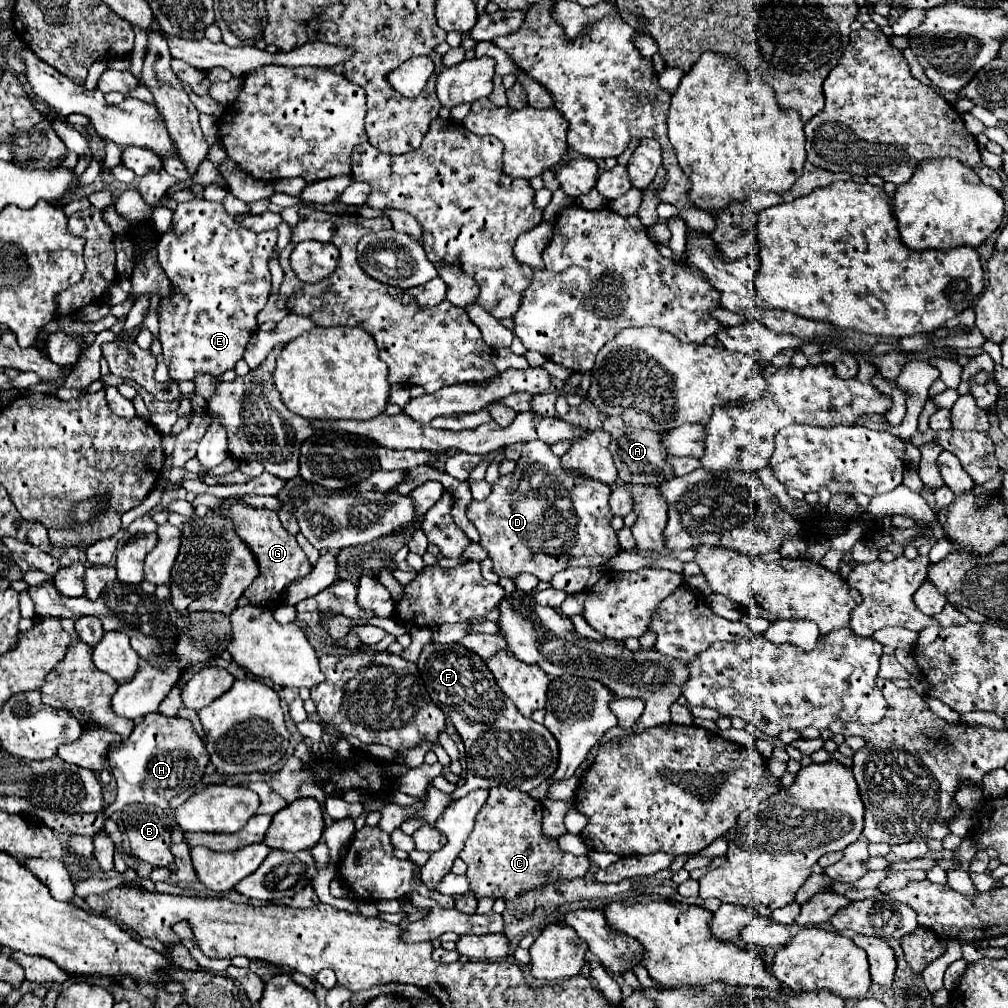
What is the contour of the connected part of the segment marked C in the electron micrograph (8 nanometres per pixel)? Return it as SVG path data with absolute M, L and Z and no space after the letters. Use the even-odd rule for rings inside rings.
M493 787L481 811L475 817L475 827L465 841L459 857L467 865L467 879L477 899L501 897L515 899L527 891L541 889L551 881L573 881L589 871L587 855L573 855L559 849L555 841L543 841L541 829L543 805L519 789Z

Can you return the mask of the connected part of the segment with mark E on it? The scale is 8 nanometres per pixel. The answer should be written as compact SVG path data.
M193 199L177 205L171 229L157 243L159 264L177 289L171 305L165 311L159 309L163 357L173 381L203 373L219 377L243 359L245 345L257 327L257 313L271 295L269 259L275 249L277 231L257 233L237 225L221 203Z

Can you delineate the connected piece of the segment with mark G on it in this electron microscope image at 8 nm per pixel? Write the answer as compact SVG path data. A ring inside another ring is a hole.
M197 495L195 497L195 505L205 505L205 507L209 507L209 513L215 513L215 515L219 515L223 519L229 519L233 523L233 529L235 529L237 537L251 549L251 553L257 559L259 575L245 589L243 595L255 607L275 607L275 605L283 603L283 591L295 579L301 579L311 571L311 563L309 563L307 555L303 553L303 549L299 547L295 537L281 527L279 517L277 517L275 511L271 511L271 509L255 509L255 507L251 507L247 503L241 503L241 501L235 501L227 509L223 509L223 501L225 499L219 499L215 495Z

